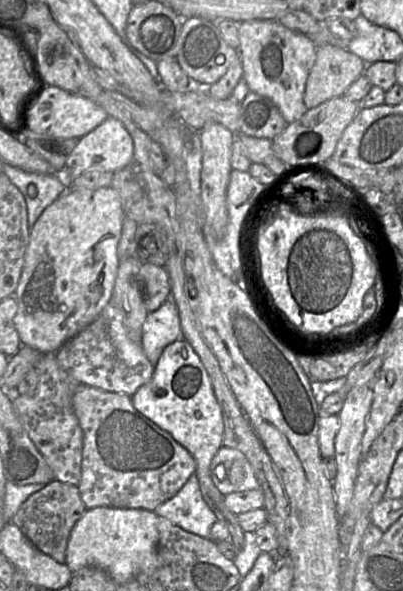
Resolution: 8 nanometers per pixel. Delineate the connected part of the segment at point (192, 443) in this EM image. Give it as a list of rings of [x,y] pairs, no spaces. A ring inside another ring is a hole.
[[[184,339],[167,345],[154,366],[151,380],[135,392],[131,401],[138,412],[168,432],[192,455],[196,462],[195,475],[202,497],[215,514],[217,522],[228,528],[229,539],[237,555],[244,545],[244,531],[238,523],[237,515],[226,507],[224,495],[215,487],[210,476],[210,463],[223,446],[224,424],[221,409],[209,375],[191,345]]]

